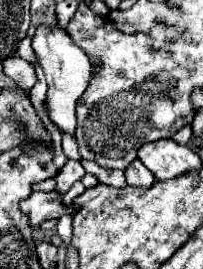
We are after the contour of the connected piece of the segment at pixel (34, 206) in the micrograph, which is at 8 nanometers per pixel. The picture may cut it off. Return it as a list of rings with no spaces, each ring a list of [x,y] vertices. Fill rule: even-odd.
[[[37,191],[31,197],[27,197],[21,203],[21,207],[29,215],[33,227],[37,227],[39,223],[43,223],[47,219],[59,219],[61,215],[69,215],[69,213],[75,213],[79,209],[75,203],[65,205],[57,191],[49,191],[49,193]]]

